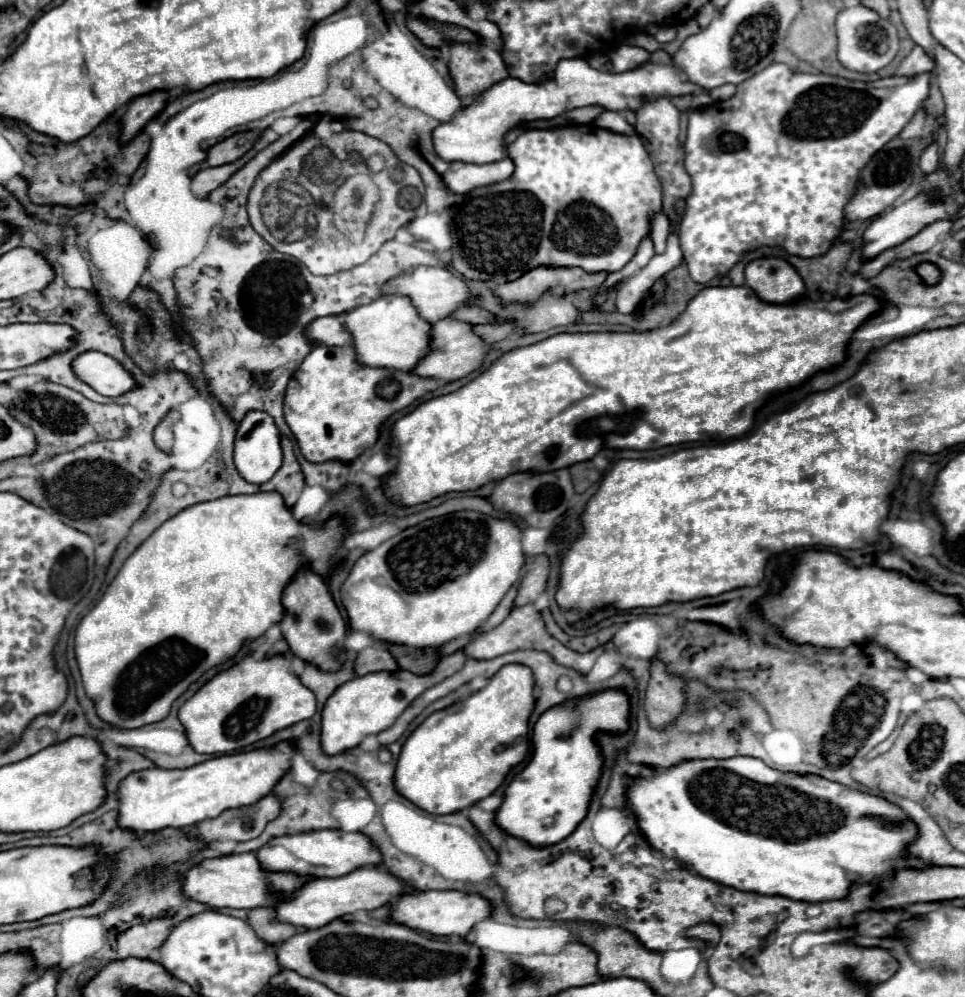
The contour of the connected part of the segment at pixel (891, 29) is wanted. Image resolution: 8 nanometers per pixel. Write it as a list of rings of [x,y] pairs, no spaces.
[[[855,4],[841,10],[841,14],[837,16],[837,38],[839,38],[837,50],[839,62],[855,72],[877,72],[885,68],[899,50],[897,28],[863,4]]]

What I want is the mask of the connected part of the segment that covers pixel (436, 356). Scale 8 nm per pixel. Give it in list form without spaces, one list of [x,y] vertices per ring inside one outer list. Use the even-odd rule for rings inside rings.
[[[443,318],[439,322],[431,324],[429,354],[425,354],[417,362],[417,366],[411,370],[411,374],[419,376],[419,378],[433,378],[433,380],[441,380],[441,382],[453,382],[453,380],[465,378],[473,370],[477,370],[483,362],[485,352],[487,352],[487,344],[477,334],[471,332],[471,324]]]

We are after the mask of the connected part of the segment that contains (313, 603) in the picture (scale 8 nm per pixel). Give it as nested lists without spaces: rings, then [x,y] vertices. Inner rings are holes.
[[[301,566],[283,590],[281,604],[285,608],[285,616],[279,622],[279,628],[285,640],[289,642],[291,652],[303,658],[305,662],[317,664],[323,670],[341,668],[345,660],[345,622],[329,594],[323,576],[313,572],[309,566]]]

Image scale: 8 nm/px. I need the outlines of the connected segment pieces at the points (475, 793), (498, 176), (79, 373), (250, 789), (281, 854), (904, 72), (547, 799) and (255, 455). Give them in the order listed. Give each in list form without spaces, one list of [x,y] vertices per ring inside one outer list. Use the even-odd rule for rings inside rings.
[[[521,664],[503,666],[493,678],[489,678],[483,690],[467,696],[465,700],[445,710],[431,714],[405,740],[395,768],[397,792],[429,814],[453,814],[491,796],[497,790],[497,786],[503,782],[507,772],[513,766],[517,766],[527,754],[529,714],[533,706],[535,706],[535,698],[533,698],[531,670],[527,670],[527,666]]]
[[[509,158],[489,164],[467,164],[453,162],[449,170],[443,174],[443,184],[453,194],[467,194],[473,188],[489,186],[501,180],[507,180],[513,174],[515,166]]]
[[[83,352],[71,362],[75,376],[103,396],[121,396],[135,386],[133,376],[107,354]]]
[[[281,742],[275,748],[225,754],[185,770],[147,768],[131,772],[117,786],[117,826],[131,832],[157,832],[163,828],[187,828],[207,818],[217,818],[229,808],[249,806],[267,796],[275,782],[289,770],[295,748]]]
[[[313,830],[293,836],[275,836],[263,848],[259,848],[255,856],[265,872],[291,872],[311,878],[335,878],[339,874],[349,874],[359,866],[373,866],[381,862],[379,850],[371,846],[365,834],[349,834],[343,830]]]
[[[915,46],[907,56],[905,60],[899,64],[895,76],[917,76],[917,74],[925,74],[929,72],[931,68],[935,68],[935,60],[931,56],[927,56],[923,52],[923,48]]]
[[[619,690],[571,700],[541,714],[533,726],[533,754],[527,766],[515,774],[495,812],[495,822],[531,842],[531,846],[553,846],[567,838],[585,818],[593,788],[601,776],[601,752],[593,736],[599,730],[625,732],[629,728],[629,698]]]
[[[249,410],[243,420],[237,424],[235,436],[235,466],[239,474],[253,484],[263,484],[271,480],[271,476],[281,468],[281,444],[279,430],[273,418],[261,410]]]

